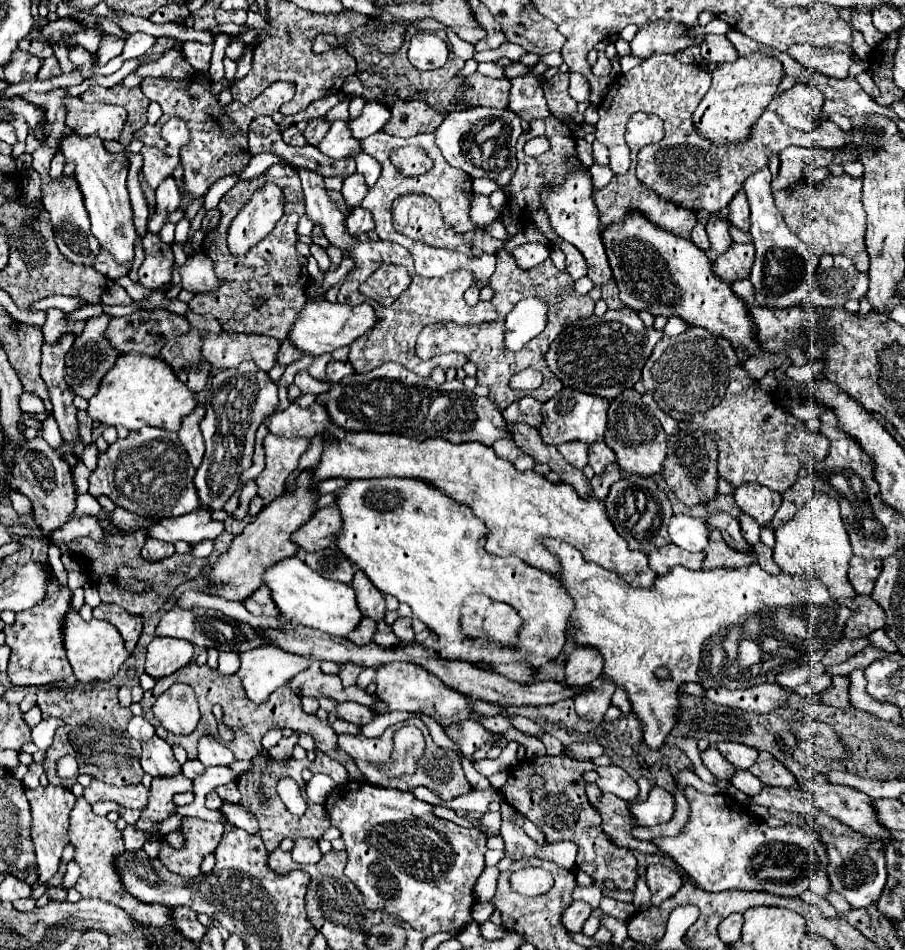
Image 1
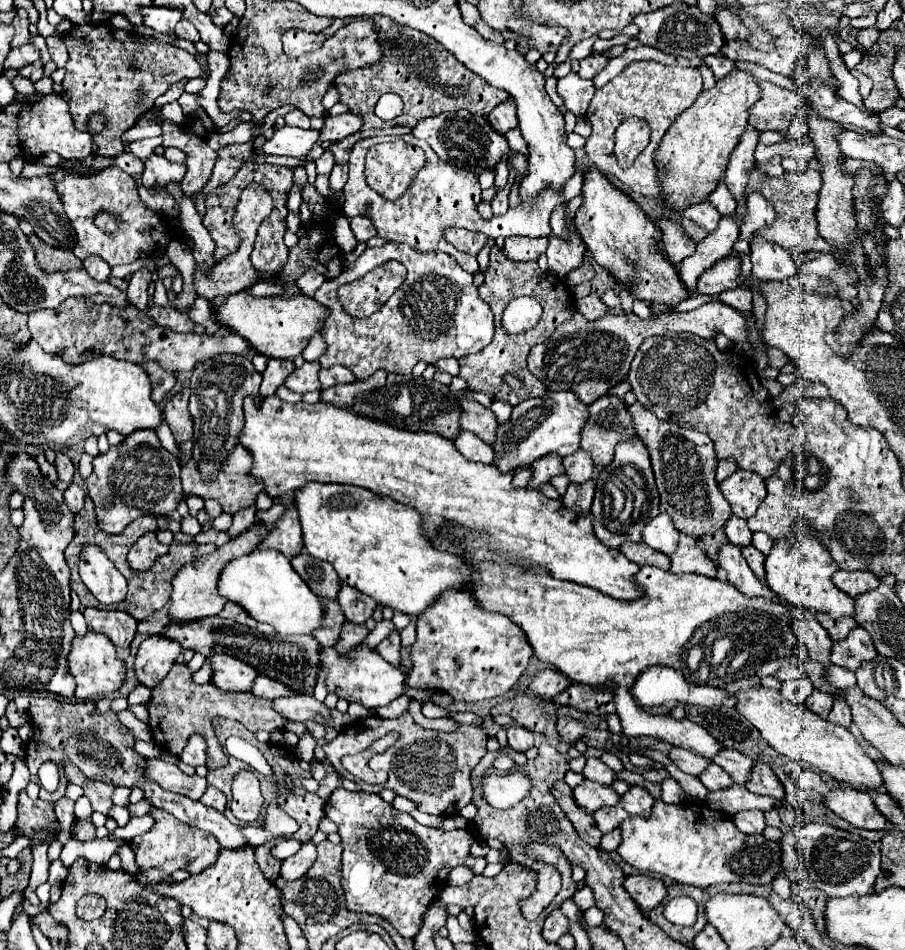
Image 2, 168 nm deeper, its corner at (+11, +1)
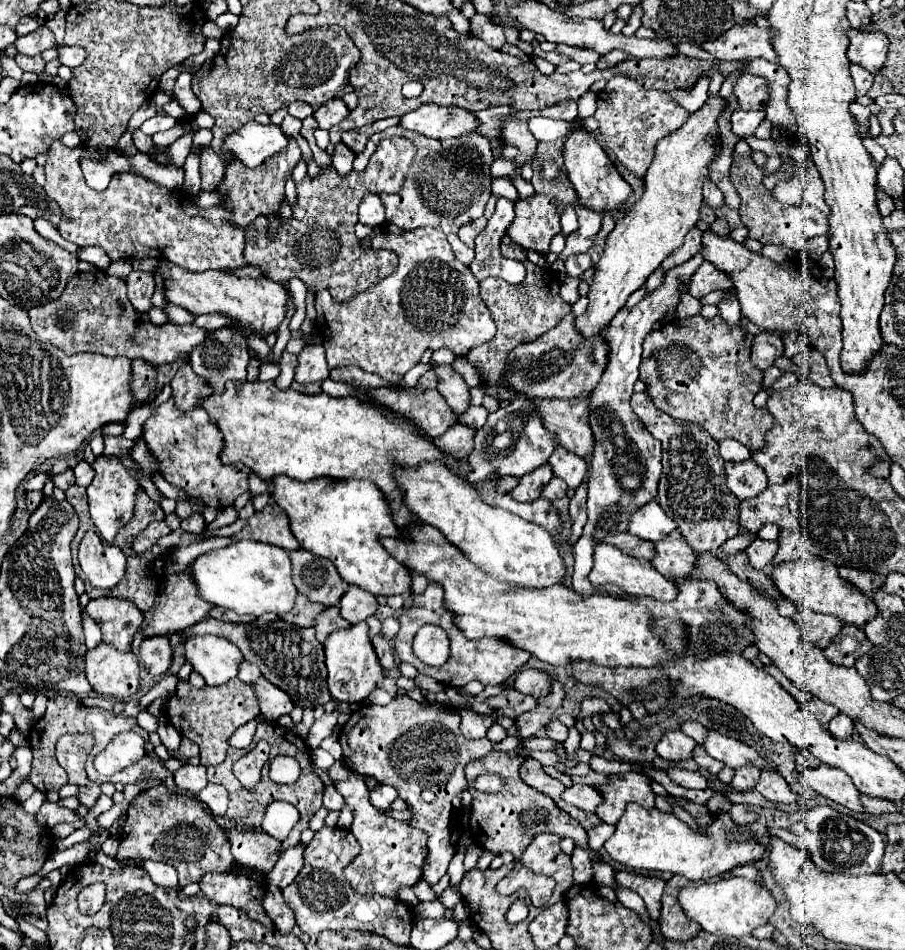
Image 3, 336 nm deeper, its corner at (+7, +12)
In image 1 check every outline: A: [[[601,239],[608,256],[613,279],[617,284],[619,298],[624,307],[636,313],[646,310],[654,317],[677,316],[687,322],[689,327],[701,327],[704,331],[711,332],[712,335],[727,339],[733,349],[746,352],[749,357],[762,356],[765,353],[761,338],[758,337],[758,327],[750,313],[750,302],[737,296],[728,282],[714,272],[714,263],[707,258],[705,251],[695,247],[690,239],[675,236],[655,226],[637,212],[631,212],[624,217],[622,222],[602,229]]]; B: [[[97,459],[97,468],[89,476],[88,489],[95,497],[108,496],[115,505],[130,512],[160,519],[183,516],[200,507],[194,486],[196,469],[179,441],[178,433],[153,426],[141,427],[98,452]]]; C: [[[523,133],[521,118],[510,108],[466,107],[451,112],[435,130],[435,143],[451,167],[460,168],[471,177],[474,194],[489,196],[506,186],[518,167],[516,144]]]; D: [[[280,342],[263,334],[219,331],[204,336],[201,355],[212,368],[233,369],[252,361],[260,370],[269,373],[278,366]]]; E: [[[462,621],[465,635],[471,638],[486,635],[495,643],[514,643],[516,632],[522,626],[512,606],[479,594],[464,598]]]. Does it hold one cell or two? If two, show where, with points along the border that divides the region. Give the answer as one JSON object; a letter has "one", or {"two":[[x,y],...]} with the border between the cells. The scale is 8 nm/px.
{"A":"one","B":"one","C":{"two":[[472,179],[474,177],[489,177],[500,187]]},"D":"one","E":"one"}

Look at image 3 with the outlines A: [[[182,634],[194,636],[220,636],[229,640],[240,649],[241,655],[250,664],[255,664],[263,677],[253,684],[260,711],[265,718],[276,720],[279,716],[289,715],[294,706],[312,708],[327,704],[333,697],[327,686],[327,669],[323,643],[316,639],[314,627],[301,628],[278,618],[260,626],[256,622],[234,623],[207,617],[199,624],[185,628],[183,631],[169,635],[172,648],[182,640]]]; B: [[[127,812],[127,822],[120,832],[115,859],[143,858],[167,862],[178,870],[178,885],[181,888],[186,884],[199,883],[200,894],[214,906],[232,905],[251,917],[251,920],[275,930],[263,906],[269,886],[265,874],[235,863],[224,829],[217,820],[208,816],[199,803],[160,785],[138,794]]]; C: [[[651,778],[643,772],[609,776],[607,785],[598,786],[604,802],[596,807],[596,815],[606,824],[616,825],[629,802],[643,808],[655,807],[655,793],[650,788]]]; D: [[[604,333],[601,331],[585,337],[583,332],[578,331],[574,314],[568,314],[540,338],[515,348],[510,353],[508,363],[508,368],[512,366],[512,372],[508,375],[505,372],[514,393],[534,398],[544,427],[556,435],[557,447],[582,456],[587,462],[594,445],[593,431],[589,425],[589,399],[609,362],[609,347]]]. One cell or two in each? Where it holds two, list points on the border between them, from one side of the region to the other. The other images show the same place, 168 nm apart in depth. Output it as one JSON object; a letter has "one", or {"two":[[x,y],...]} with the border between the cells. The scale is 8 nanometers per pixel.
{"A":{"two":[[263,677],[281,688],[297,704]]},"B":{"two":[[235,863],[225,871],[208,871],[199,882]]},"C":"one","D":{"two":[[589,396],[561,398],[534,398]]}}

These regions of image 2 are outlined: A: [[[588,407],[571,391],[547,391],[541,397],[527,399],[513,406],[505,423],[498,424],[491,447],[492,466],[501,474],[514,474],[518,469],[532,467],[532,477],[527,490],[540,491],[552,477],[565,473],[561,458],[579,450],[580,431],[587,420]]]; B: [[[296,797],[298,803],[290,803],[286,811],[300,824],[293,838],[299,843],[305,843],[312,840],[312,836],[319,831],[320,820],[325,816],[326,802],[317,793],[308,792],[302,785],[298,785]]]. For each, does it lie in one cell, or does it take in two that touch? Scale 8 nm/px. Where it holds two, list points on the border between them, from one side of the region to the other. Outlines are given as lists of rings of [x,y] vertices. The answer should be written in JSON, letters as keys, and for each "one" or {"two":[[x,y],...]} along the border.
{"A":{"two":[[560,458],[552,453],[546,454],[533,465]]},"B":"one"}

